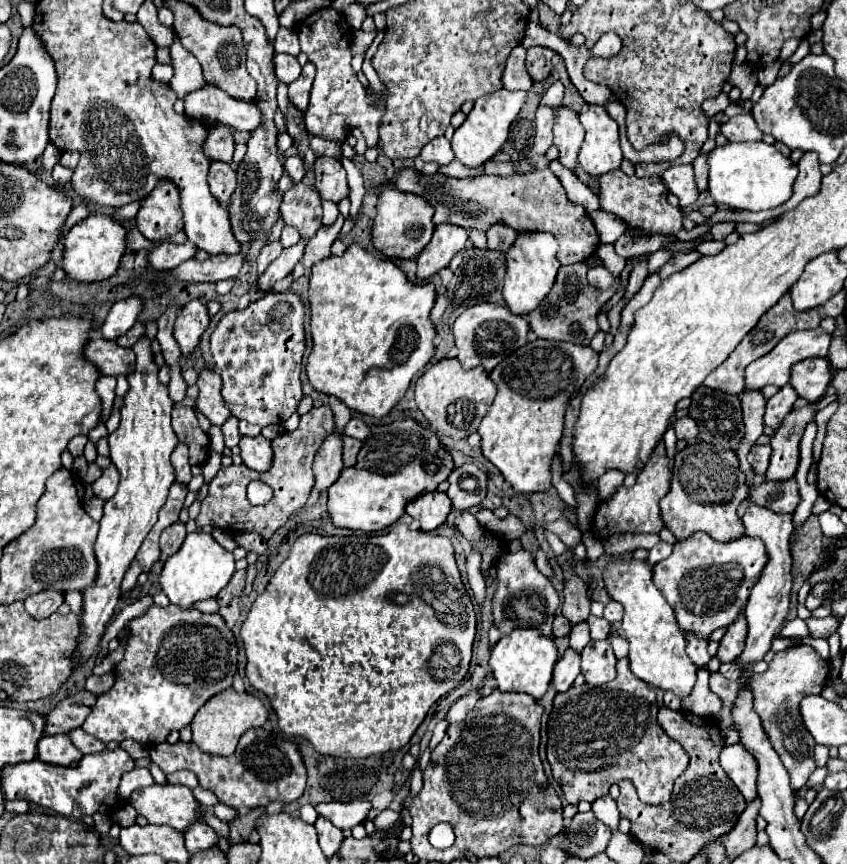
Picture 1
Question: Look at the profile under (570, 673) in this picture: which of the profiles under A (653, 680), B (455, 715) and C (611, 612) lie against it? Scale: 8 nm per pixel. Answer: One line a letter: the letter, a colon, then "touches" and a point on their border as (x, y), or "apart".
A: apart
B: apart
C: apart

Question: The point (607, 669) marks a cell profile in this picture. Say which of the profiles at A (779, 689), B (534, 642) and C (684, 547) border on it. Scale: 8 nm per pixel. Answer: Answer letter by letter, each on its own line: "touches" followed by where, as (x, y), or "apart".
A: apart
B: apart
C: apart

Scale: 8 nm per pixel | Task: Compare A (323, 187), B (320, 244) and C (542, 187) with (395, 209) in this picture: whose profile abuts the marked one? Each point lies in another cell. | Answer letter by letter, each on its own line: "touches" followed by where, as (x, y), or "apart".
A: apart
B: apart
C: touches (420, 197)

